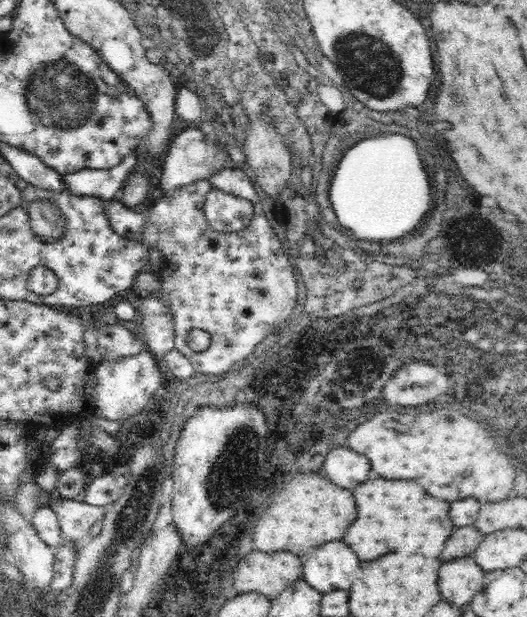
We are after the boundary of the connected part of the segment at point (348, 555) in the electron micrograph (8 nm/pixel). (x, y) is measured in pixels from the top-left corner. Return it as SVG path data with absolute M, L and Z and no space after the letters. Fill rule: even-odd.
M332 541L313 548L303 560L301 577L322 594L334 589L348 591L352 581L362 575L356 553L344 541Z

